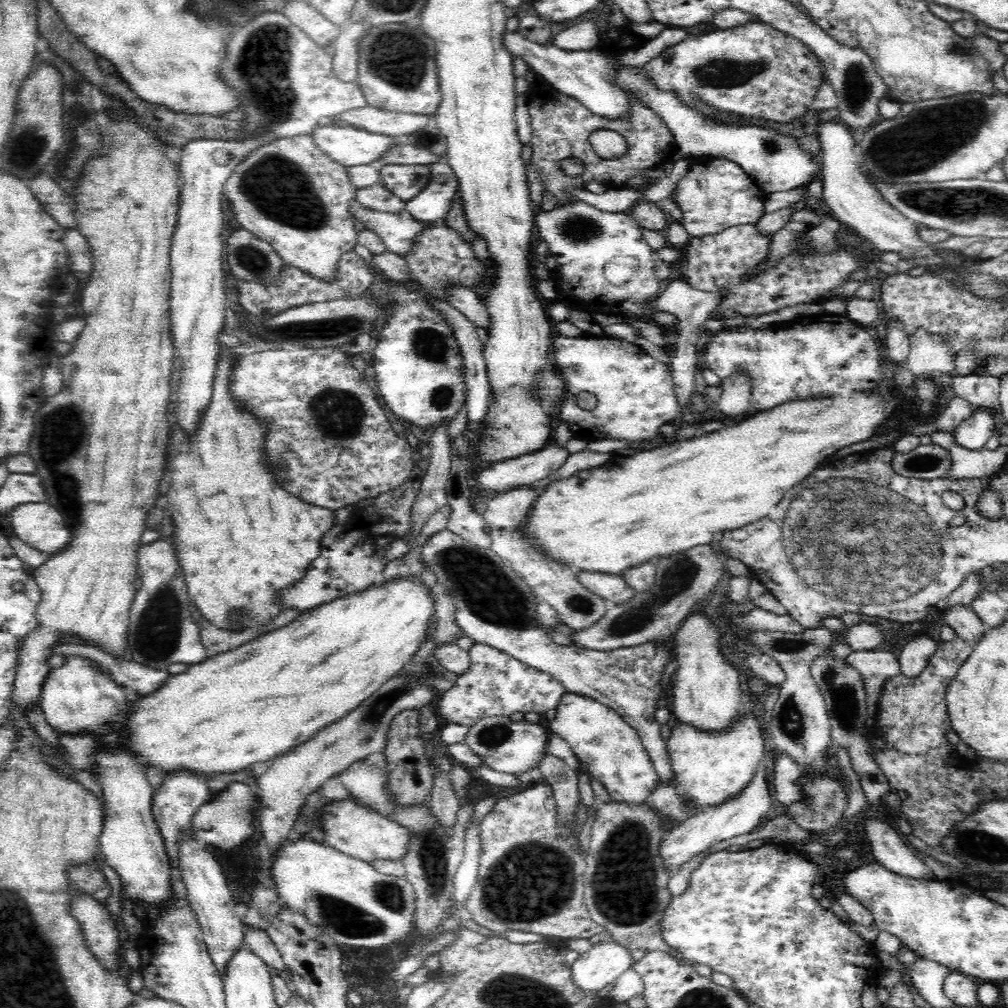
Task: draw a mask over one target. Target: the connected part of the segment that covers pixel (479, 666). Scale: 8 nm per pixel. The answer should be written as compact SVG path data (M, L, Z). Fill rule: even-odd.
M475 642L467 648L470 662L466 672L457 675L455 685L444 691L437 704L437 714L444 722L472 726L483 718L510 716L514 712L538 712L544 715L556 708L566 694L566 687L552 675L515 659L506 652Z

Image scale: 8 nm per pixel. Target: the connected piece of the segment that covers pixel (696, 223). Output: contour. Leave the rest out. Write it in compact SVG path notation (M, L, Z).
M700 155L693 162L690 172L678 181L672 199L682 211L681 224L694 237L722 232L739 224L755 224L764 212L762 189L738 164L714 159L710 155Z

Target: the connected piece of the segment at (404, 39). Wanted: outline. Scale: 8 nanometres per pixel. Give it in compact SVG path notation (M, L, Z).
M413 22L372 26L358 41L357 84L371 107L434 115L440 106L440 77L436 70L436 43Z

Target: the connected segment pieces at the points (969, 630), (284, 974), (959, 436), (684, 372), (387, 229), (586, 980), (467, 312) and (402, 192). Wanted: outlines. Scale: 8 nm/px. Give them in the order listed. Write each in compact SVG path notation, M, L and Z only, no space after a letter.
M944 600L937 603L936 606L940 609L940 615L944 615L943 624L951 626L957 636L963 638L968 645L974 646L979 640L982 640L987 627L972 607L967 605L945 608Z
M248 928L248 930L244 931L243 944L250 951L256 953L268 966L278 968L277 976L288 983L288 989L291 990L293 996L298 994L298 986L296 986L294 980L291 978L292 973L286 968L280 951L271 942L271 938L266 931L259 928Z
M978 411L972 413L970 418L960 422L950 435L954 436L954 441L962 448L966 450L980 450L994 436L995 426L994 418L990 413Z
M674 279L664 284L663 290L650 300L650 307L654 311L664 311L674 314L678 319L676 331L676 343L672 357L670 359L671 374L675 396L679 406L683 412L687 412L692 405L692 395L695 394L696 374L700 372L702 362L696 357L696 344L698 344L698 336L700 334L701 324L710 318L710 314L714 310L722 310L720 302L722 302L722 291L706 292L696 288L692 288L685 279Z
M354 200L350 204L352 217L359 227L378 233L386 248L402 258L411 251L413 238L427 227L427 224L416 220L408 211L382 212L362 206Z
M609 937L594 940L592 948L584 952L571 966L572 979L574 985L584 992L600 991L607 985L614 983L622 974L626 972L632 964L632 953L627 948L620 946Z
M465 286L446 288L446 300L459 310L470 322L488 331L490 328L490 315L488 307L484 304L482 296L477 292L468 290Z
M388 164L380 169L380 178L390 192L407 201L428 186L430 168L420 164Z

